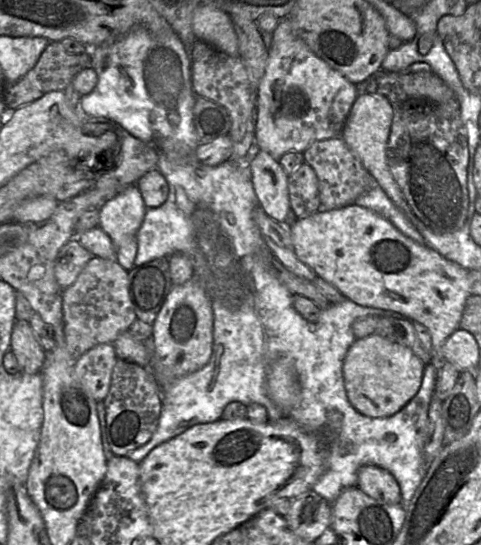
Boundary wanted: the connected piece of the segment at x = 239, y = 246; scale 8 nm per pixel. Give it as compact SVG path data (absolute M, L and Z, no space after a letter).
M138 26L113 43L90 49L90 56L91 67L97 73L98 82L91 93L82 96L82 109L88 116L104 117L118 123L137 139L153 145L159 154L156 169L169 184L166 201L159 207L146 210L136 234L138 248L134 266L158 258L169 258L177 252L183 253L190 259L193 279L205 291L213 310L213 345L208 363L200 370L162 386L161 414L154 434L145 445L126 457L140 464L158 445L197 424L221 419L226 405L234 401L245 406L261 404L267 411L268 421L278 421L284 413L268 397L266 376L270 363L285 356L292 360L302 389L299 406L288 415L303 429L322 436L325 441L325 471L312 490L332 504L344 489L358 485L358 471L362 466L375 465L395 477L400 488L401 503L407 505L427 469L424 445L429 403L434 395L438 367L432 362L425 364L417 393L402 409L386 417L369 417L358 412L347 398L343 378L345 356L356 341L351 328L355 320L366 316L405 318L399 313L360 306L348 299L321 310L314 323L307 322L298 314L292 304L293 294L275 275L272 251L255 223L254 210L259 206L259 201L253 189L249 167L243 170L239 163L231 160L207 166L201 164L195 156L200 144L193 112L198 96L192 88L190 56L176 33L153 35L147 28Z

